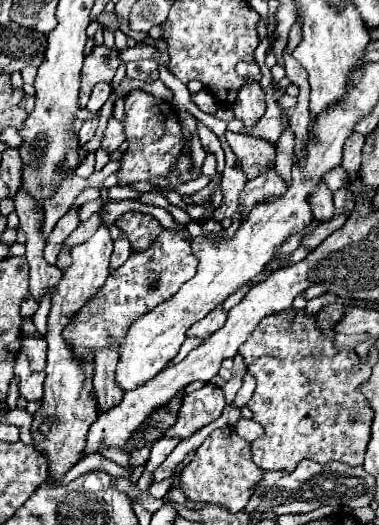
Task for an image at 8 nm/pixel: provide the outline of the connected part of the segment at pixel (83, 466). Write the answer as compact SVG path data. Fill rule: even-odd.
M99 453L89 454L85 456L78 464L73 466L63 477L62 480L58 482L50 482L46 481L47 484L53 486L65 486L70 483L72 480L80 477L82 474L93 471L100 470L106 472L106 474L110 474L110 476L118 476L118 478L130 478L130 472L128 470L124 470L122 466L118 466L118 464L114 464L114 462L110 462L110 460L106 460Z

